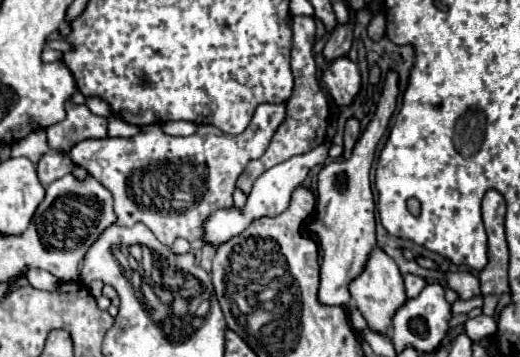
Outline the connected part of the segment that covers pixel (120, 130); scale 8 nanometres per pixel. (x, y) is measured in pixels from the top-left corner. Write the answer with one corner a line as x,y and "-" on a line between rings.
115,114
109,116
109,136
129,138
129,136
135,136
135,134
139,134
139,132
141,132
139,126
127,124
127,122
123,122
119,116
115,116

